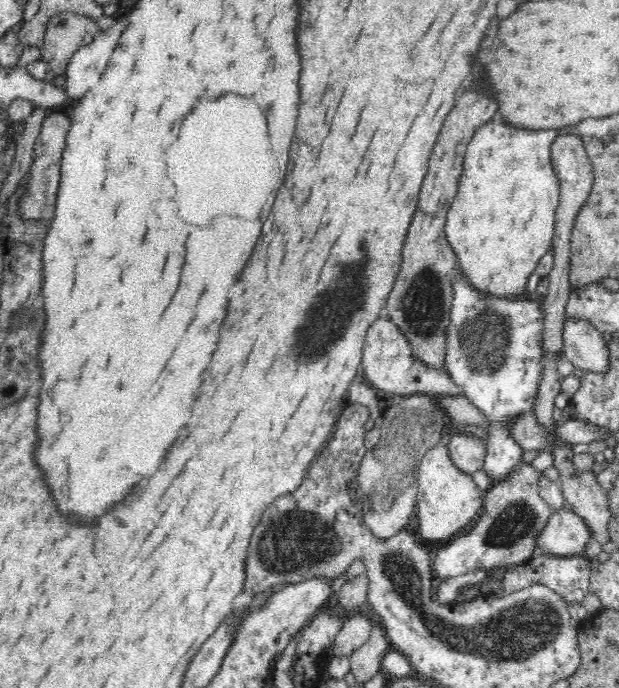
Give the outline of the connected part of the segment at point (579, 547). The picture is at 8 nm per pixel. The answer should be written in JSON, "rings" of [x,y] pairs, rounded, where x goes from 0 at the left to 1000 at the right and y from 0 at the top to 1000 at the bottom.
{"rings":[[[916,740],[892,744],[871,776],[863,778],[863,794],[887,808],[942,807],[952,785],[950,769],[943,767],[937,751]]]}

